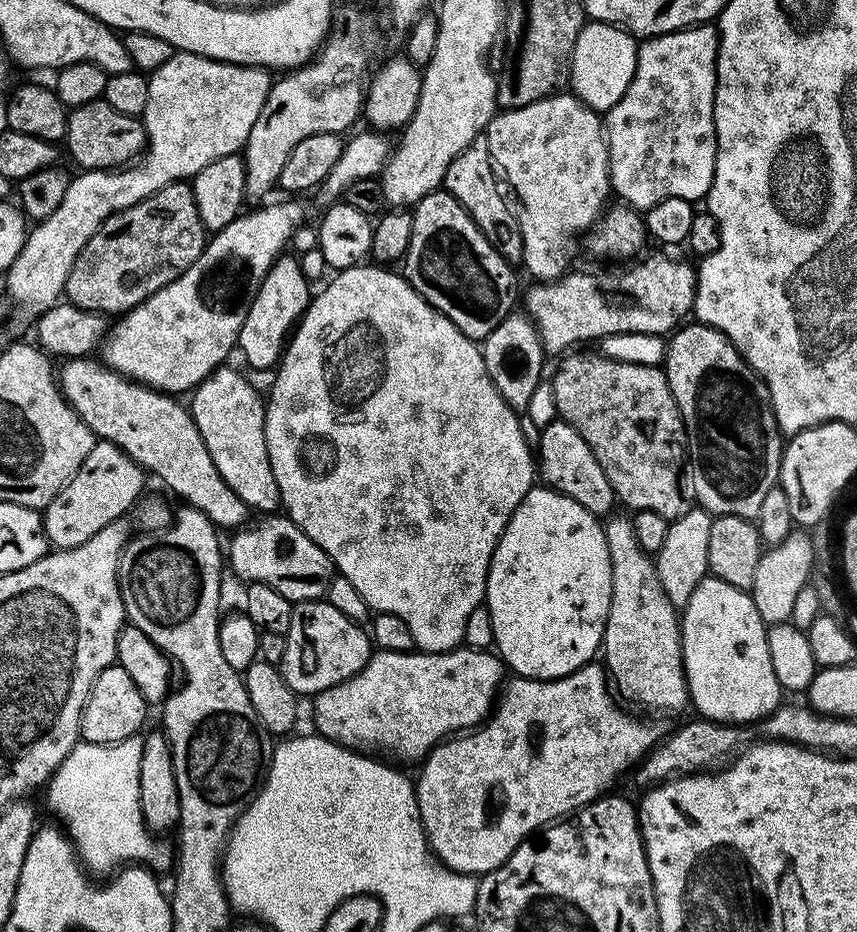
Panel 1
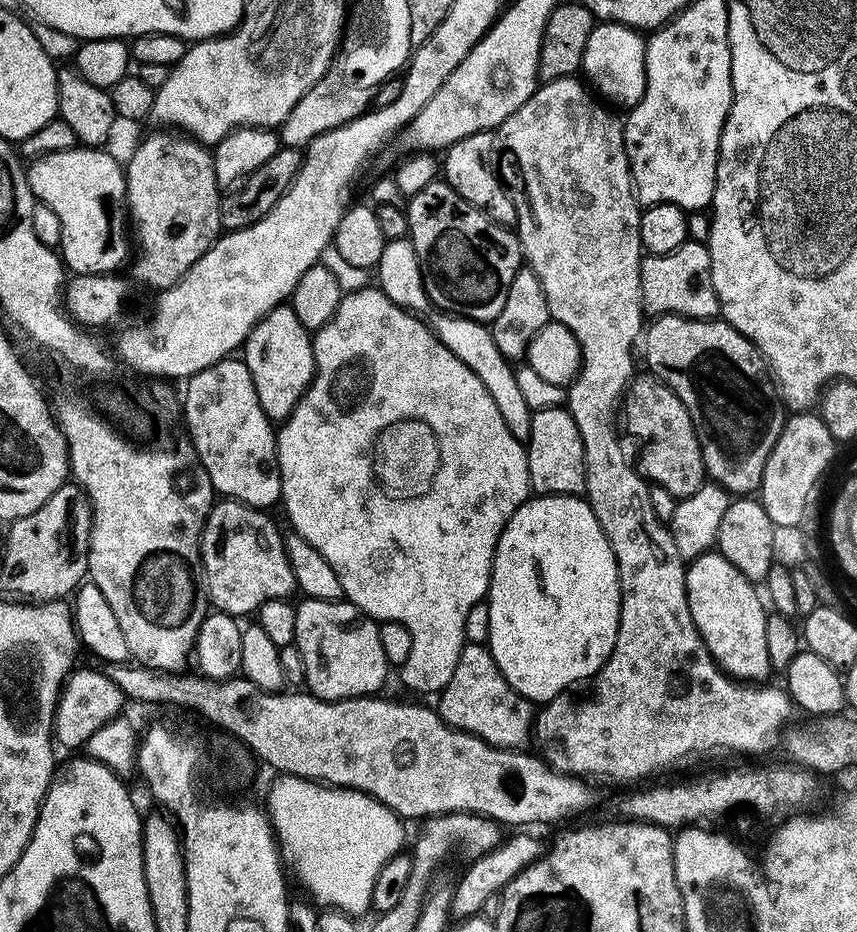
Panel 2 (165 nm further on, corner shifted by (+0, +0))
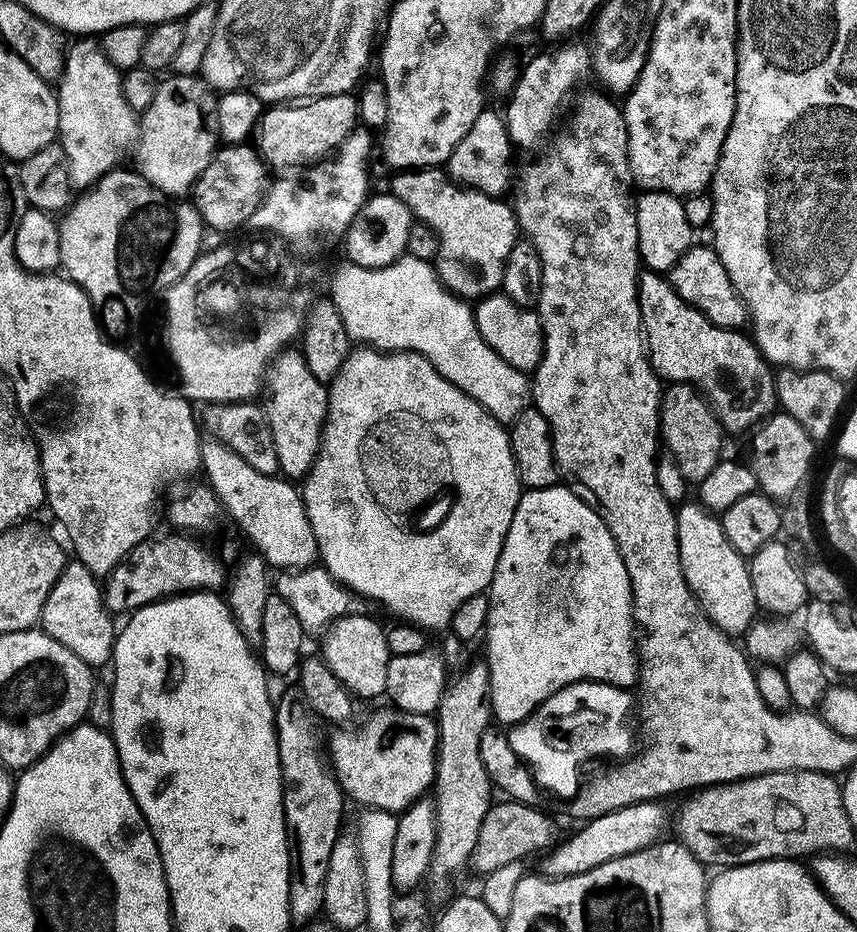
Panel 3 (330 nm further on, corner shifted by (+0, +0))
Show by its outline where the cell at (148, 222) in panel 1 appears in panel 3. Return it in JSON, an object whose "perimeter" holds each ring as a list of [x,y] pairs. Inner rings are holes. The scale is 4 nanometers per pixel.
{"perimeter":[[[168,74],[160,80],[154,102],[139,117],[140,139],[134,149],[135,167],[140,175],[173,198],[184,198],[195,189],[200,175],[210,166],[221,143],[218,114],[216,113],[217,93],[208,85],[203,75],[178,76]]]}

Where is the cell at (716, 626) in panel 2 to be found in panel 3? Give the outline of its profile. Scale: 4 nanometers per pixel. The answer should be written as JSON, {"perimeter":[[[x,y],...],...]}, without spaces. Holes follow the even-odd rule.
{"perimeter":[[[684,502],[676,512],[678,554],[682,574],[702,610],[727,636],[740,638],[752,627],[758,616],[754,586],[750,586],[748,560],[739,556],[726,542],[719,519],[699,502]]]}

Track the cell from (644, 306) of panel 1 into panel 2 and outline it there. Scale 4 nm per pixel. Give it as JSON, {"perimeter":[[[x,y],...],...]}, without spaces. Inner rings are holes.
{"perimeter":[[[687,239],[670,254],[645,255],[640,261],[640,289],[649,313],[689,316],[692,320],[715,320],[720,316],[720,299],[712,281],[712,259],[707,243],[699,240]]]}

